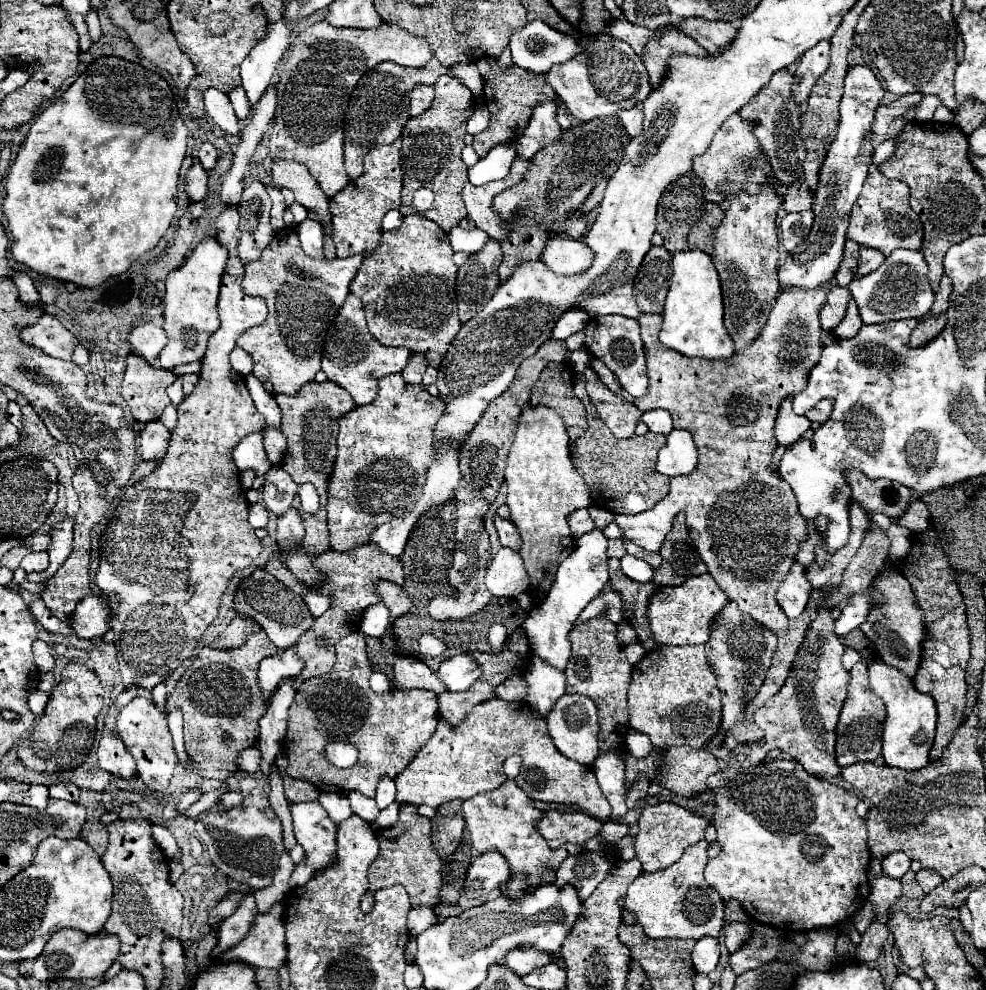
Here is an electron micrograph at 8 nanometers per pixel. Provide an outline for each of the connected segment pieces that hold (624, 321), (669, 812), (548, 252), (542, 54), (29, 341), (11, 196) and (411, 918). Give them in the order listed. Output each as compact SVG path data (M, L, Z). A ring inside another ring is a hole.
M598 315L592 317L584 329L586 335L586 349L592 357L598 357L606 363L606 367L618 377L620 385L632 395L642 397L646 395L648 381L646 381L646 361L644 361L644 347L640 339L640 327L636 319L628 319L622 315Z
M660 803L646 807L638 819L640 833L636 835L636 859L642 863L644 871L658 871L676 863L684 849L704 839L704 829L710 825L706 817L700 817L676 803Z
M548 237L546 247L542 251L542 261L554 269L554 273L582 273L582 269L590 267L592 261L590 249L582 245L580 239L560 239Z
M530 21L510 35L512 59L530 73L548 73L552 65L564 63L584 51L584 43L564 35L544 21Z
M44 313L36 325L22 327L20 337L26 345L36 347L50 357L66 361L72 357L72 351L78 342L70 331L62 327L62 323L54 315L48 313Z
M106 57L106 59L96 61L88 69L88 73L80 75L54 105L50 105L48 109L44 109L38 115L38 119L32 123L32 127L26 135L26 141L22 143L22 147L16 155L16 161L12 163L12 167L6 175L6 197L2 203L2 213L8 221L8 231L12 237L12 243L10 243L12 259L44 277L52 277L52 279L74 283L76 287L88 287L88 289L96 289L110 277L118 277L124 271L128 271L128 267L142 253L156 247L156 243L162 239L162 235L166 233L166 229L172 223L172 217L176 213L178 175L180 175L180 167L182 167L182 161L186 155L186 137L188 137L188 129L184 127L184 123L180 119L172 89L160 75L150 73L150 71L142 69L140 65L132 65L132 63L128 63L124 59L116 59L116 57Z
M412 907L408 911L408 931L412 937L420 935L428 927L432 927L434 923L436 923L436 915L428 907Z

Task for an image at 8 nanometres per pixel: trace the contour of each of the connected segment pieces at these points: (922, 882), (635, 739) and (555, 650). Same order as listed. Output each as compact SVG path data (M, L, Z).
M920 869L920 871L916 873L916 881L918 881L918 885L920 885L920 887L924 887L926 891L932 891L932 889L936 887L932 881L936 881L936 883L942 883L944 879L942 879L940 875L932 873L930 869Z
M630 729L626 733L626 739L624 741L626 741L626 751L630 755L634 755L634 757L648 757L648 753L654 747L646 735L642 735L642 733L634 731L634 729Z
M592 529L590 533L576 539L574 551L560 563L556 571L556 579L548 591L548 597L544 599L544 603L534 607L528 619L522 623L522 629L530 641L530 647L534 649L534 655L542 657L544 661L550 661L550 665L558 669L564 669L570 659L572 647L570 647L568 633L572 631L578 615L608 583L606 543L608 539L600 529Z

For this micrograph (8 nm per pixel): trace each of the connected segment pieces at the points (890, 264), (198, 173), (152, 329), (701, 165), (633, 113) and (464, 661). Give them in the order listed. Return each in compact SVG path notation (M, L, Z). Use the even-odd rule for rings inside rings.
M894 251L886 261L872 273L854 279L850 283L850 293L854 295L860 317L864 323L884 323L892 319L920 319L926 315L934 303L934 291L928 281L928 265L922 251Z
M194 163L188 169L184 183L186 183L186 195L192 201L202 201L206 197L206 193L208 193L208 173L202 169L202 165Z
M142 323L140 327L136 327L130 333L130 343L132 343L136 355L140 355L148 363L152 363L152 359L158 359L160 349L166 347L168 337L166 337L166 333L164 333L164 329L160 325Z
M732 115L722 123L718 133L714 135L712 145L704 155L696 156L692 163L693 172L700 179L700 183L708 189L714 189L718 183L728 181L730 183L730 195L746 191L746 193L758 193L762 183L772 181L770 165L764 159L762 147L758 145L758 139L754 139L750 125L740 119L740 115Z
M632 107L620 113L620 121L624 123L630 137L636 137L638 133L642 133L642 119L644 119L644 113L640 107Z
M460 653L444 659L436 671L436 675L446 683L448 691L464 691L480 677L480 673L482 669L470 653Z

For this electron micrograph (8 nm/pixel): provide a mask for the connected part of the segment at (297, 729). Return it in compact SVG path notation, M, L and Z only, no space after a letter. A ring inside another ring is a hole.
M356 631L338 641L338 661L330 673L306 679L302 683L294 703L288 709L288 731L282 747L290 759L286 769L290 777L310 781L320 791L350 793L354 789L366 797L374 797L378 779L382 775L394 779L408 767L422 745L426 745L438 725L438 697L426 689L402 691L398 687L390 687L386 693L374 693L368 687L370 673L372 669L366 657L366 637ZM322 699L330 701L324 703L324 711L318 709L318 701ZM330 741L346 741L356 745L358 763L350 769L334 767L324 753L324 747Z

